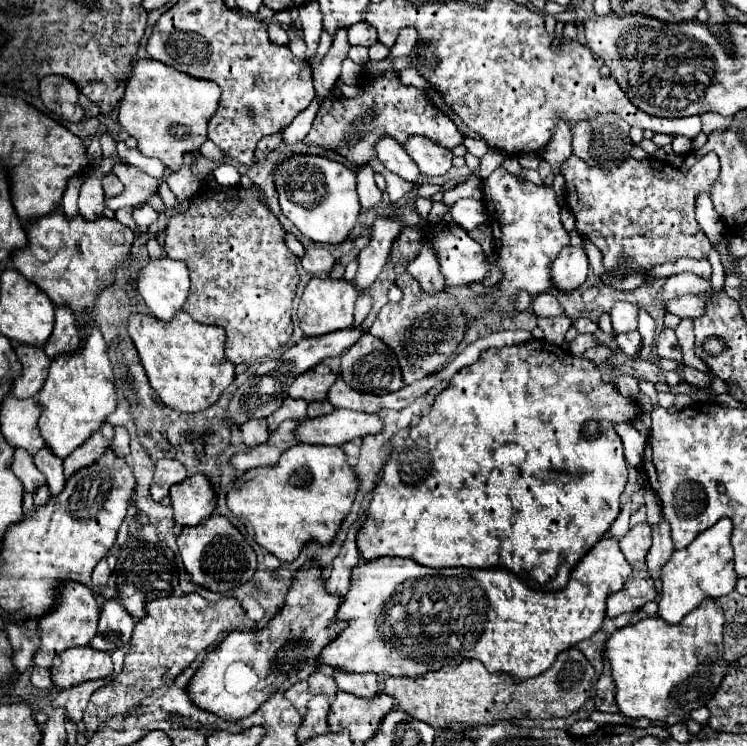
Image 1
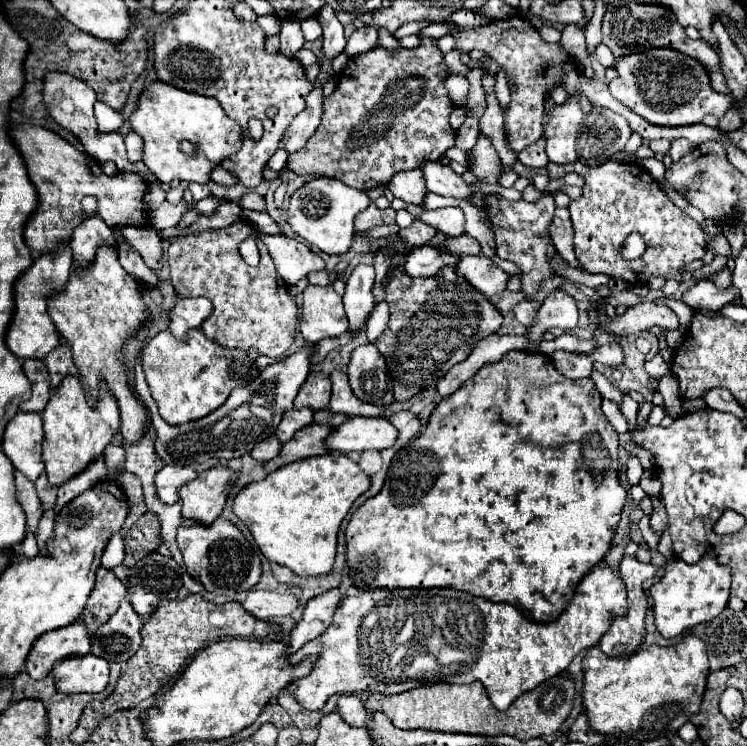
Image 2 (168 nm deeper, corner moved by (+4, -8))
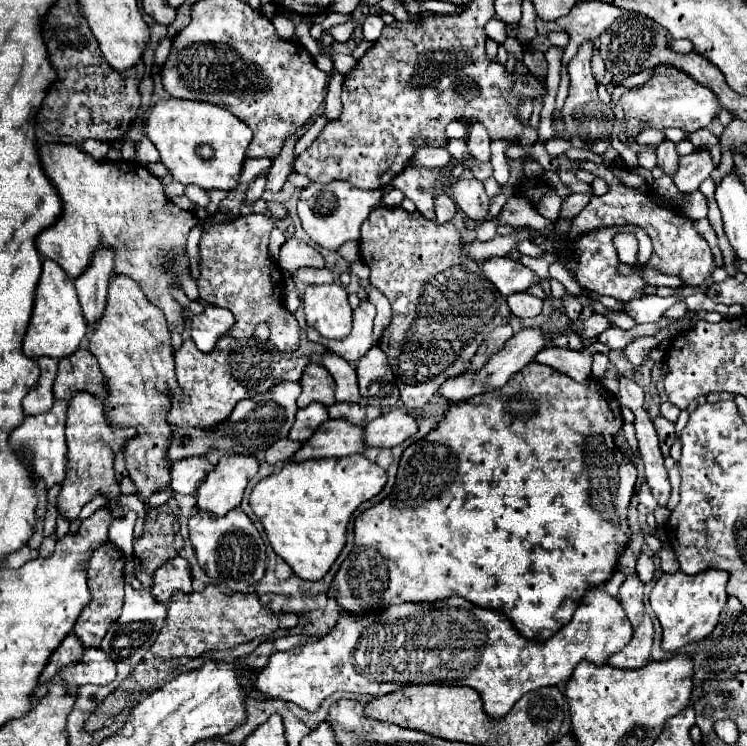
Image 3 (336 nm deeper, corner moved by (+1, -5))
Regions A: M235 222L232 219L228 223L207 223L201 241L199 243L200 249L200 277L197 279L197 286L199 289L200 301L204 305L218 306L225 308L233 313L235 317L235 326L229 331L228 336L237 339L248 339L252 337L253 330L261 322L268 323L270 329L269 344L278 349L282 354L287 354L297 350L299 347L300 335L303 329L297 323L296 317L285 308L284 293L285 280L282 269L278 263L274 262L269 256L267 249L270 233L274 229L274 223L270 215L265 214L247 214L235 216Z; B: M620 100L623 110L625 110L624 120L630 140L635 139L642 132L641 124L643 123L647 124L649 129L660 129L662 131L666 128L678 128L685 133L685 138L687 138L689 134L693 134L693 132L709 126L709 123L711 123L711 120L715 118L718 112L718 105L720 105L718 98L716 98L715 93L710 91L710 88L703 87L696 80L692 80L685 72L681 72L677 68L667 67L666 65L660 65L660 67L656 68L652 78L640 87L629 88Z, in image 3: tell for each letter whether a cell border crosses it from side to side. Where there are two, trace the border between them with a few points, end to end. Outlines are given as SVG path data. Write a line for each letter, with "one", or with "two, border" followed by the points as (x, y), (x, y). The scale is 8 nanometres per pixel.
A: one
B: one

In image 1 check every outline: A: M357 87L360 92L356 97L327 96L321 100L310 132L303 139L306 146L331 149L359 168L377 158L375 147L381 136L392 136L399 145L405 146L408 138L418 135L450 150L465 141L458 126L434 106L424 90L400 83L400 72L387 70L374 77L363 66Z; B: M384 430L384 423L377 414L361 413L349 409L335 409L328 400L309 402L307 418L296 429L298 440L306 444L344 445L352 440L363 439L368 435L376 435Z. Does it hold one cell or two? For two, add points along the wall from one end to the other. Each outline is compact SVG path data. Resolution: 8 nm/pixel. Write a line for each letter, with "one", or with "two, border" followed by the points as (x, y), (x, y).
A: one
B: two, border (335, 410), (321, 416), (307, 418)

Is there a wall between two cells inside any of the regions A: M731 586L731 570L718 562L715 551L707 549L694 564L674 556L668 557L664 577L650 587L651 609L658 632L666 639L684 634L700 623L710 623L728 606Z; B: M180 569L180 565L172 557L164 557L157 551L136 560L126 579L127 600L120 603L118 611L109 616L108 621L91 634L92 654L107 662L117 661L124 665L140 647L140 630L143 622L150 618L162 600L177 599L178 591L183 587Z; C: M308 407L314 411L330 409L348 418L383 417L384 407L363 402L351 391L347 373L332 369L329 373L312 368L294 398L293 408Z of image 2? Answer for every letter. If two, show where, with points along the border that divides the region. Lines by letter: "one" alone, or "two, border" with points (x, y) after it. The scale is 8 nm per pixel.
A: one
B: two, border (128, 599), (133, 610), (144, 620)
C: two, border (329, 373), (331, 386), (327, 408)

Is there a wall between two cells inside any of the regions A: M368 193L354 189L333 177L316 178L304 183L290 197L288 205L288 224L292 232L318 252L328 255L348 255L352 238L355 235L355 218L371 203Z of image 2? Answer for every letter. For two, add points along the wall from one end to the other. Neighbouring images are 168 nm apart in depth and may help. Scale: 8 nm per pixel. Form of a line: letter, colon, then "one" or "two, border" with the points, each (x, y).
A: one

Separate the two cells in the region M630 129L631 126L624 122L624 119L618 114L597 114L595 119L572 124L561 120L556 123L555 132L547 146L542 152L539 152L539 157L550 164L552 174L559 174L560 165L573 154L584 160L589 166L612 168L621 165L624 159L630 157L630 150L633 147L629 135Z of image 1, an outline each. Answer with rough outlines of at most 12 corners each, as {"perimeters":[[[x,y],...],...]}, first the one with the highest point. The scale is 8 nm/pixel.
{"perimeters":[[[618,114],[573,122],[572,154],[612,168],[630,157],[631,126]],[[564,120],[539,157],[559,174],[560,165],[570,157],[572,133]]]}

